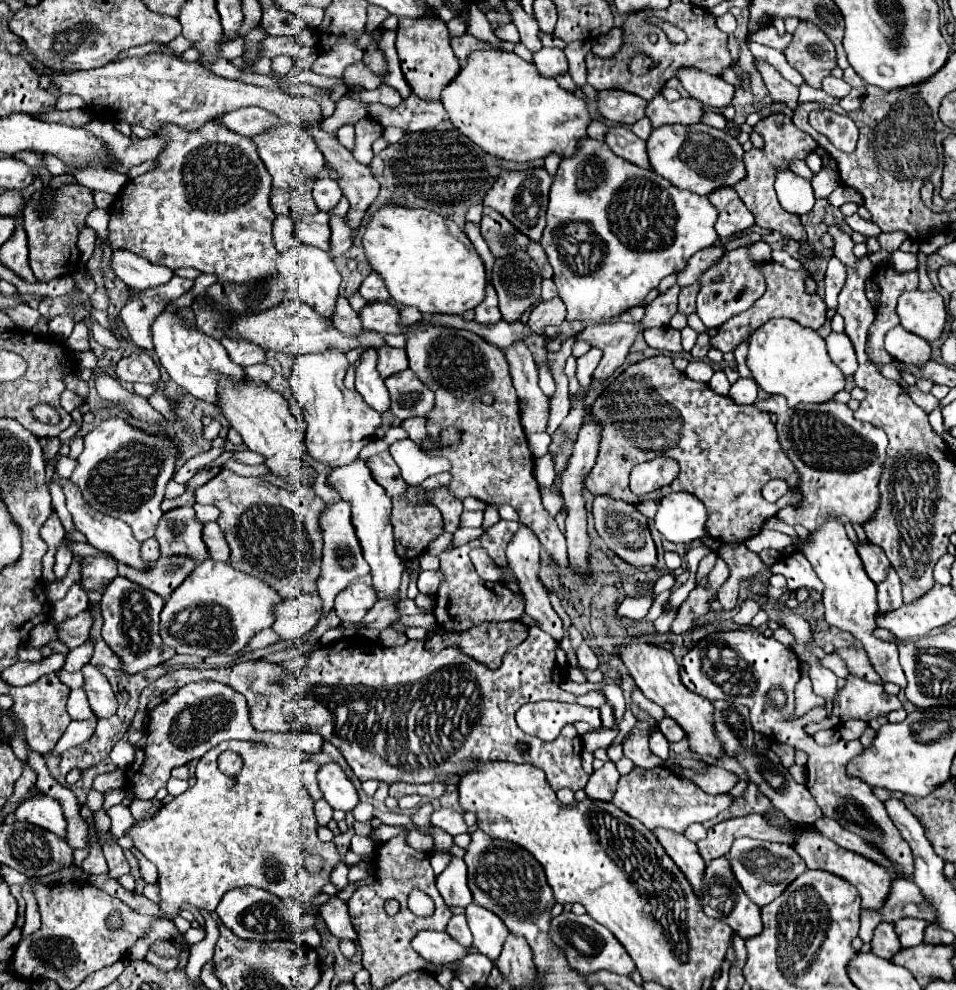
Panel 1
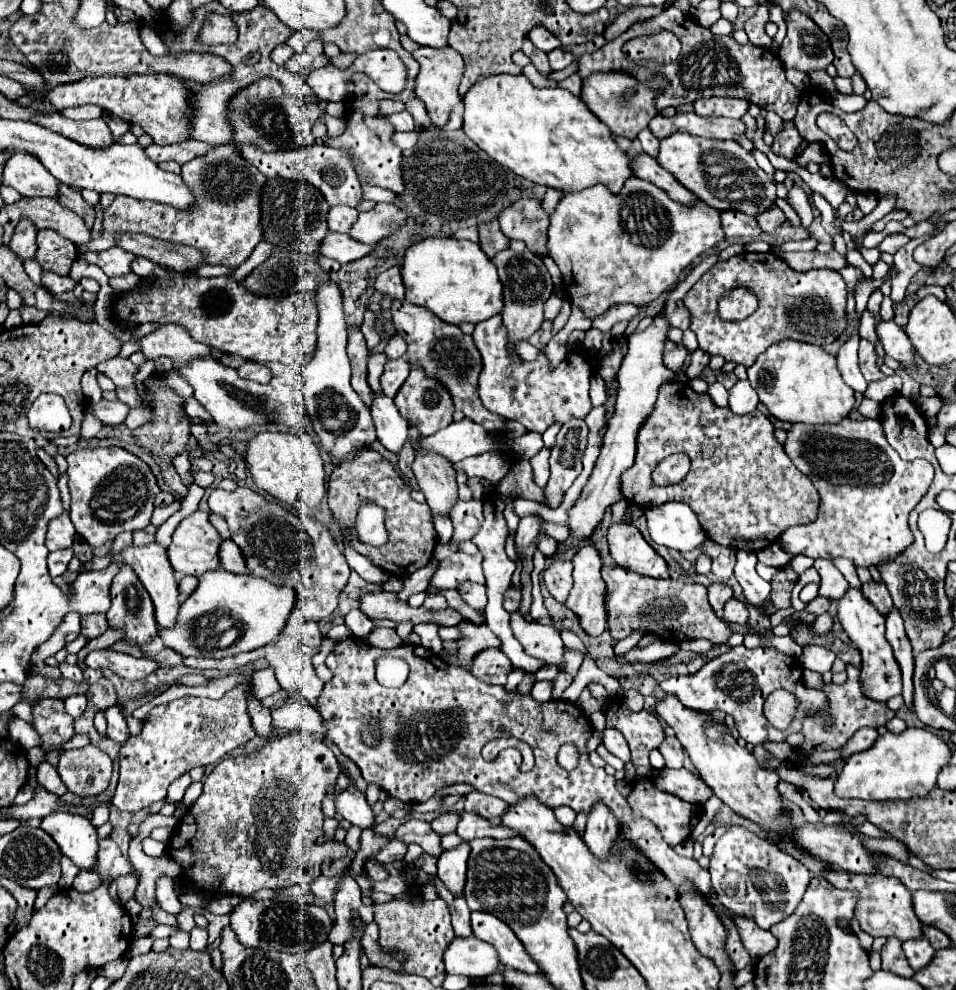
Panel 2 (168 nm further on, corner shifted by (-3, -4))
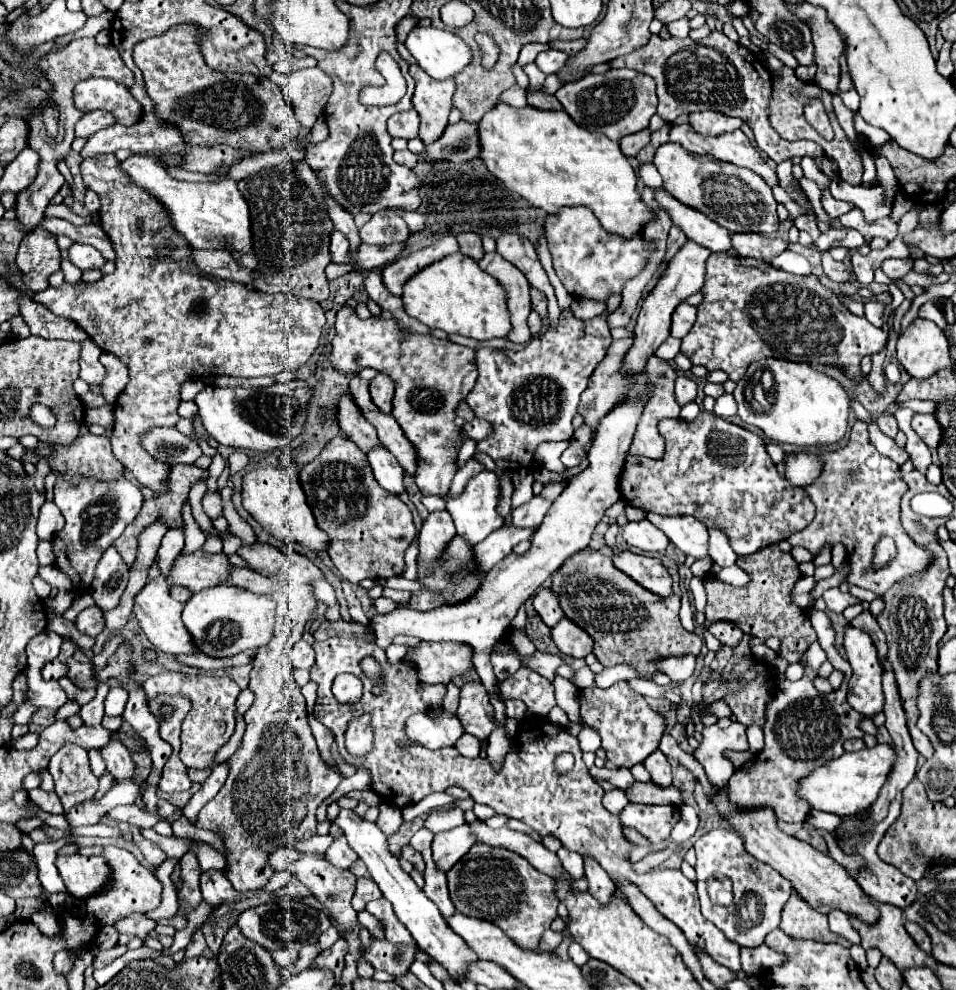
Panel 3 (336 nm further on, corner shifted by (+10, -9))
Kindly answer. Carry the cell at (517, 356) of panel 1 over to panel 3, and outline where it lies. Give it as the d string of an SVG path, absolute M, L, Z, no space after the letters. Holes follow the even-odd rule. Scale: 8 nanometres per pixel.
M485 253L485 257L479 261L479 267L493 275L507 291L507 305L513 323L509 341L531 341L531 333L527 327L527 315L531 311L531 285L525 275L515 265L505 261L499 253Z

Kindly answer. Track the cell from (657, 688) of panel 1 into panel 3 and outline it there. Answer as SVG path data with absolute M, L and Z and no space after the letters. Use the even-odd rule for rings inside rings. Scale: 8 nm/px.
M727 789L721 791L721 793L713 793L711 803L723 813L723 817L731 823L731 827L745 839L747 851L755 859L771 865L785 879L789 879L789 883L793 883L793 889L801 895L801 899L807 901L815 911L821 911L821 913L827 915L833 909L841 909L845 915L857 917L863 923L869 923L869 925L877 923L877 917L879 917L877 905L873 905L873 901L861 891L859 883L851 877L851 873L847 873L829 855L813 849L809 843L797 841L795 837L785 835L783 831L779 831L777 819L775 819L771 809L765 807L765 809L743 811L743 813L733 811L733 805L727 799Z

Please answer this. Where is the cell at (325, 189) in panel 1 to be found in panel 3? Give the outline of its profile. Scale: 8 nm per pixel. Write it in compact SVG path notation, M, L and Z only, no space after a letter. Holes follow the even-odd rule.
M333 231L331 235L331 255L333 263L349 261L349 241L339 231Z

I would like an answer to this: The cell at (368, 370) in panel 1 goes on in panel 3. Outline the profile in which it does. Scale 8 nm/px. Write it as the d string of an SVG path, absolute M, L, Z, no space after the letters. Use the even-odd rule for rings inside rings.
M375 447L367 453L373 475L377 479L377 483L393 493L393 495L401 495L405 493L405 483L403 483L403 467L397 463L397 459L393 459L393 453L389 453L385 447Z

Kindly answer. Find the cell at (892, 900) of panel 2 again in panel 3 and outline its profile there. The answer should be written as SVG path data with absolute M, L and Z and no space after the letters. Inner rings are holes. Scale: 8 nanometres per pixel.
M879 905L881 919L875 925L865 925L859 919L851 919L853 927L861 935L863 949L879 949L899 971L911 967L929 967L937 971L937 961L925 955L903 927L903 913L893 905Z

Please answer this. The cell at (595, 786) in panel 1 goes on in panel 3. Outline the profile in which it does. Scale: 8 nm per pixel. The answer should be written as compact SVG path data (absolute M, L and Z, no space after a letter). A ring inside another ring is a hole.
M585 857L585 875L589 881L589 893L601 903L609 903L609 899L613 897L613 893L617 891L615 883L609 879L609 875L605 873L605 869L591 857Z

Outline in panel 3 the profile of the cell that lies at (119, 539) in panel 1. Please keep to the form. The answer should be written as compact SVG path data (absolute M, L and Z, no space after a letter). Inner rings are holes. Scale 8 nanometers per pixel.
M159 575L157 579L153 579L149 585L145 585L137 595L135 595L135 615L139 619L141 629L145 631L147 639L151 641L151 645L163 653L169 655L189 655L189 653L199 653L199 649L195 647L189 631L183 627L181 621L181 611L183 611L183 603L175 601L169 595L169 585L167 581Z

